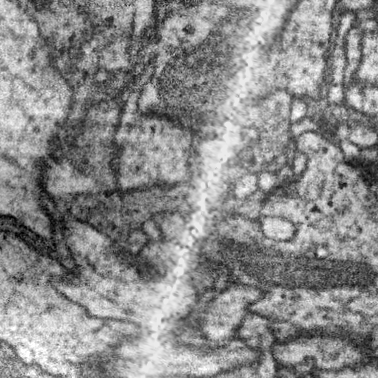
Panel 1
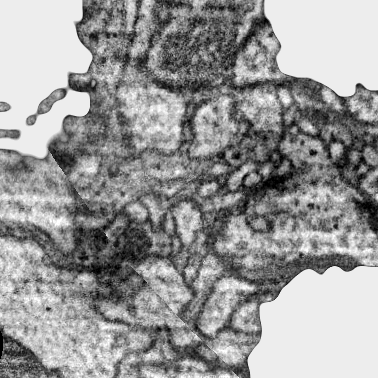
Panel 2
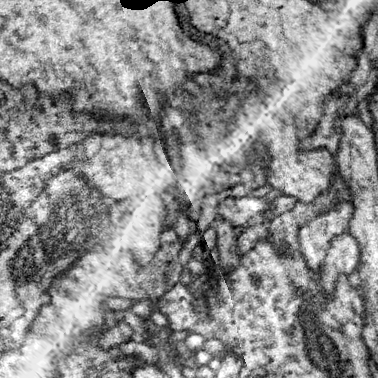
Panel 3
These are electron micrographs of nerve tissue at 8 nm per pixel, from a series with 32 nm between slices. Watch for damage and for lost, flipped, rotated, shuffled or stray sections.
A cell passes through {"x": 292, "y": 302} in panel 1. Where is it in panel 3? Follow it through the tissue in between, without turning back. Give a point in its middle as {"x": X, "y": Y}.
{"x": 281, "y": 334}

